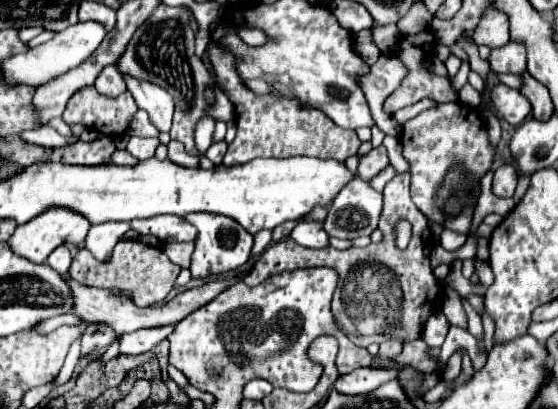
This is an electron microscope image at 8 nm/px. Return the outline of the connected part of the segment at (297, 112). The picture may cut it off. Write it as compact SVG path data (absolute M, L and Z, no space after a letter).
M219 42L209 44L209 60L213 66L213 74L217 76L217 82L221 84L235 108L237 134L227 148L223 160L225 166L245 164L253 158L289 158L301 154L317 158L335 158L339 162L345 162L349 156L357 154L361 146L357 132L339 128L321 110L305 108L297 98L277 98L273 94L257 96L255 92L249 92L249 88L241 84L241 76L237 76L233 56L229 56L229 52L225 52L225 48L219 46Z

